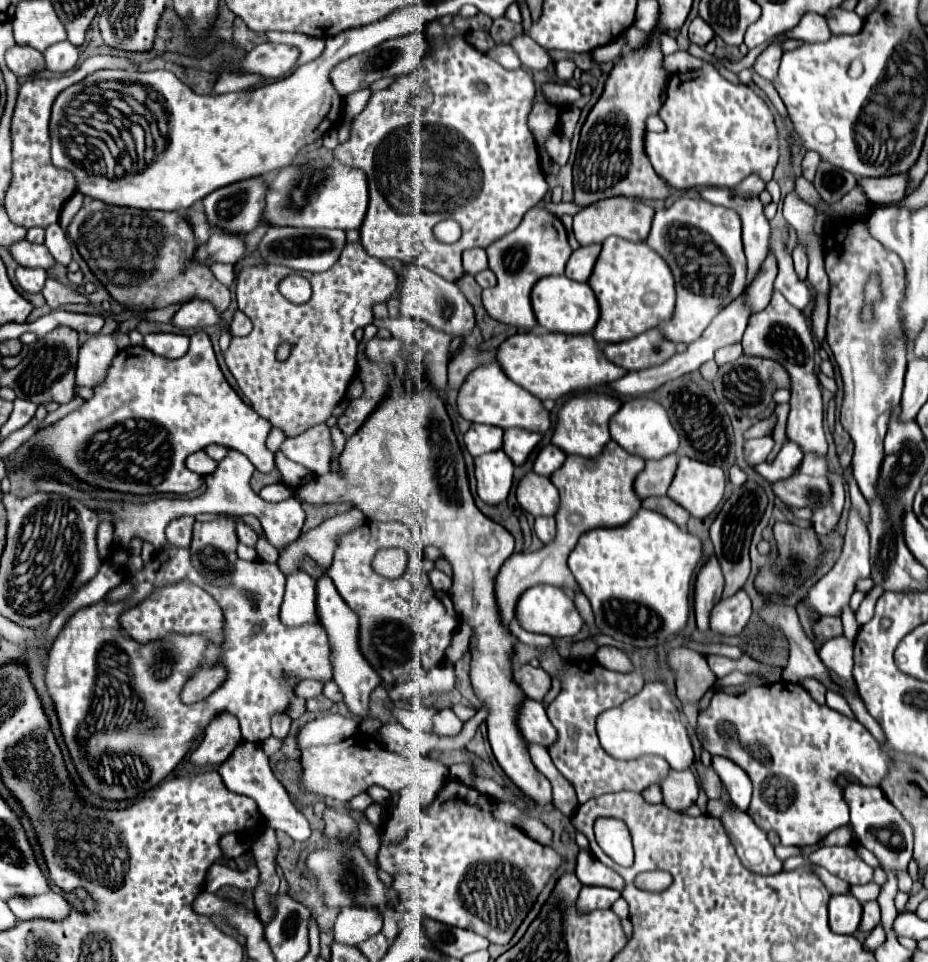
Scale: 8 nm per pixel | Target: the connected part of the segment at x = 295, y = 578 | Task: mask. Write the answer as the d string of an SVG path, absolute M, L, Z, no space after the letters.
M303 570L287 576L285 600L281 606L281 622L287 628L319 624L315 606L315 580Z

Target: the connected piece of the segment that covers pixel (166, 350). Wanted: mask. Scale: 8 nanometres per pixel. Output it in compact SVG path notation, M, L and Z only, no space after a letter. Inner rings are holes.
M147 334L145 336L145 348L159 356L167 358L179 358L187 352L189 338L183 334Z

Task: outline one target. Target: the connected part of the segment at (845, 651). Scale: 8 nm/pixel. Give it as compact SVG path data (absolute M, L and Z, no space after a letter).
M837 636L827 640L821 648L819 648L819 658L823 660L823 664L835 672L835 676L839 676L845 682L853 684L851 678L851 668L853 668L853 642L847 640L845 636Z

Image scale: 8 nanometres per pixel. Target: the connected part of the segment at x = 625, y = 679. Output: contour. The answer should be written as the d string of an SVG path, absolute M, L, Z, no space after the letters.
M557 654L543 656L541 666L551 676L561 676L561 682L563 682L559 696L547 706L547 716L559 732L559 738L555 746L551 746L549 754L557 770L573 784L579 804L607 792L631 790L631 792L641 794L651 784L661 784L663 778L667 778L671 766L663 758L647 756L647 758L637 758L637 760L627 760L627 762L615 760L601 748L599 736L595 730L595 718L601 712L613 706L619 706L621 702L635 696L643 688L645 678L639 668L623 674L623 672L607 670L593 660L575 660L561 666L561 656Z

